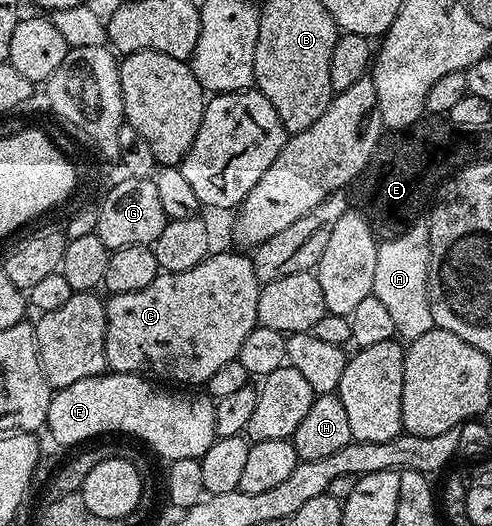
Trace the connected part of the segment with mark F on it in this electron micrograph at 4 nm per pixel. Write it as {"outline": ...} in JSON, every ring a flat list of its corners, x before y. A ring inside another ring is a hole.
{"outline":[[104,372,77,380,77,384,69,384,52,393,45,430,51,433,53,441,75,447,83,444,78,442,86,438,120,430,140,438,144,447,151,446,152,455,160,454,168,463,201,459,216,440,215,403,203,392,174,394,171,390,174,389,164,388,141,374]]}

